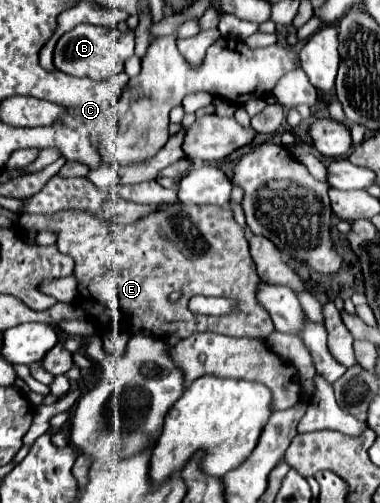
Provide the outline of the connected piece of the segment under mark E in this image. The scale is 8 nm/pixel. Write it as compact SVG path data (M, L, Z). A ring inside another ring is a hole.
M160 205L156 213L146 215L144 219L136 221L136 225L116 225L112 221L98 219L90 213L72 213L62 211L52 217L42 215L22 215L22 227L30 227L34 231L50 229L58 233L58 251L70 255L74 259L74 277L78 279L78 299L76 303L86 311L90 319L98 319L122 324L128 318L128 331L142 333L148 337L168 337L178 333L182 339L190 337L198 331L214 331L234 337L268 337L274 331L270 315L262 305L256 301L256 285L260 283L256 275L256 265L248 251L248 241L244 229L236 223L234 215L226 207L214 205ZM178 291L180 299L170 301L170 293ZM194 295L208 295L208 297L228 297L234 299L238 305L218 317L210 315L194 315L188 309L188 301Z

